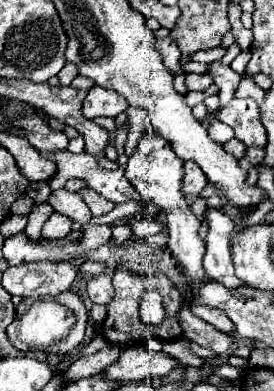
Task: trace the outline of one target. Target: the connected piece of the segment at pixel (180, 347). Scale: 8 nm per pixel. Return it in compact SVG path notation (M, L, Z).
M184 336L178 338L178 340L174 340L174 342L166 342L166 344L162 346L162 350L164 350L166 354L178 358L178 360L180 360L182 364L186 364L186 366L202 366L202 358L194 356L194 354L188 350L188 340L186 340Z

